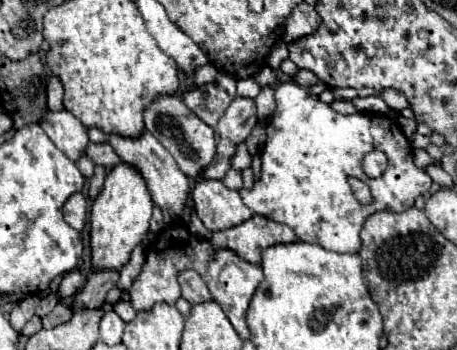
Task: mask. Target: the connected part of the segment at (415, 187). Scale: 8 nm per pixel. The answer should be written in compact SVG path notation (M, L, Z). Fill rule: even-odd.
M293 80L277 84L275 102L277 102L277 108L273 112L271 122L267 124L267 142L261 152L261 180L257 180L251 190L245 190L245 188L239 190L239 194L241 194L243 202L255 214L261 214L261 216L273 218L275 222L291 226L301 242L317 242L325 250L357 254L361 248L359 232L371 214L375 214L379 210L403 212L403 210L407 210L407 206L409 208L413 206L417 196L427 194L429 186L433 184L429 174L413 164L409 140L401 132L399 124L395 120L391 120L389 116L359 114L359 112L349 114L349 116L339 114L329 104L323 104L321 100L311 98L309 92ZM371 150L383 152L389 160L385 172L379 178L369 178L361 166L363 156L369 154ZM349 176L363 180L371 188L373 204L363 206L355 200L355 196L347 184Z

